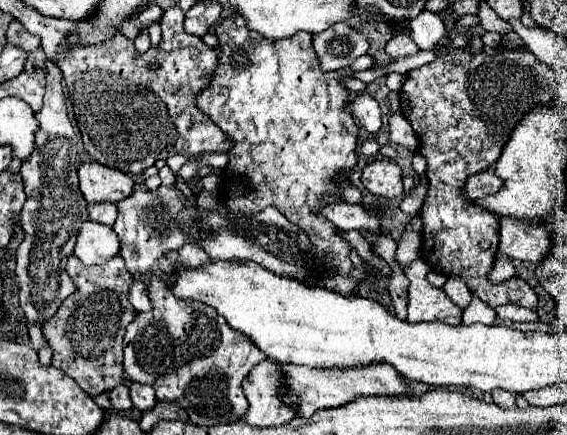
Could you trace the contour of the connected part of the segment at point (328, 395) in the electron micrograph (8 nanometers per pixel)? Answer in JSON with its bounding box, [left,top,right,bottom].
[283,363,407,417]

